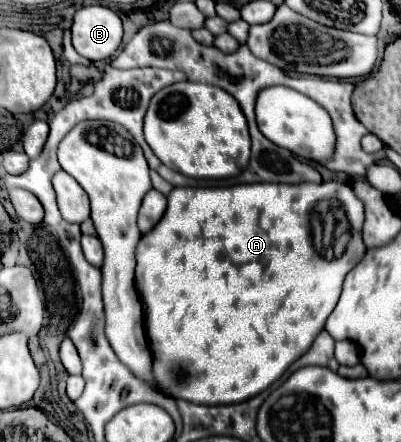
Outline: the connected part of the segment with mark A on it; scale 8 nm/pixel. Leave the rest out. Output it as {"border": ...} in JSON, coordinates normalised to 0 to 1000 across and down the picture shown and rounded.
{"border":[[[818,410],[798,419],[783,419],[783,414],[758,414],[758,419],[633,414],[633,419],[579,419],[579,423],[439,423],[429,428],[429,437],[419,441],[419,473],[409,491],[399,495],[389,518],[379,518],[379,527],[354,532],[344,568],[339,568],[344,572],[339,577],[339,590],[344,590],[339,595],[339,654],[349,663],[349,676],[364,704],[364,767],[379,790],[379,848],[384,848],[389,871],[409,880],[404,889],[414,889],[429,903],[464,903],[464,907],[499,912],[499,916],[579,916],[579,912],[599,912],[599,907],[613,907],[643,894],[668,871],[678,871],[688,857],[698,857],[703,844],[718,835],[718,826],[728,826],[743,808],[753,808],[768,794],[768,781],[778,781],[788,758],[808,744],[808,726],[818,722],[823,704],[833,699],[848,672],[848,654],[853,654],[853,636],[863,618],[908,577],[913,563],[898,563],[898,525],[905,505],[908,464],[868,414],[838,414],[838,410]]]}

